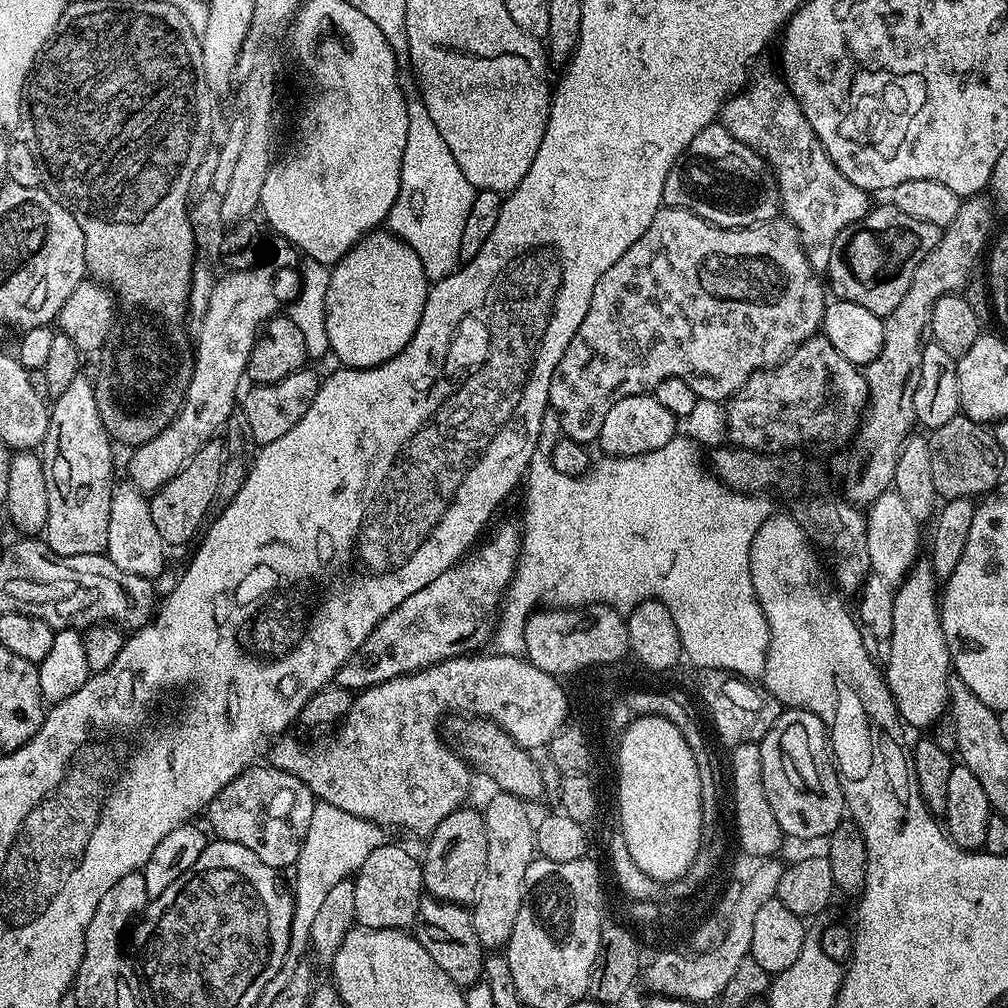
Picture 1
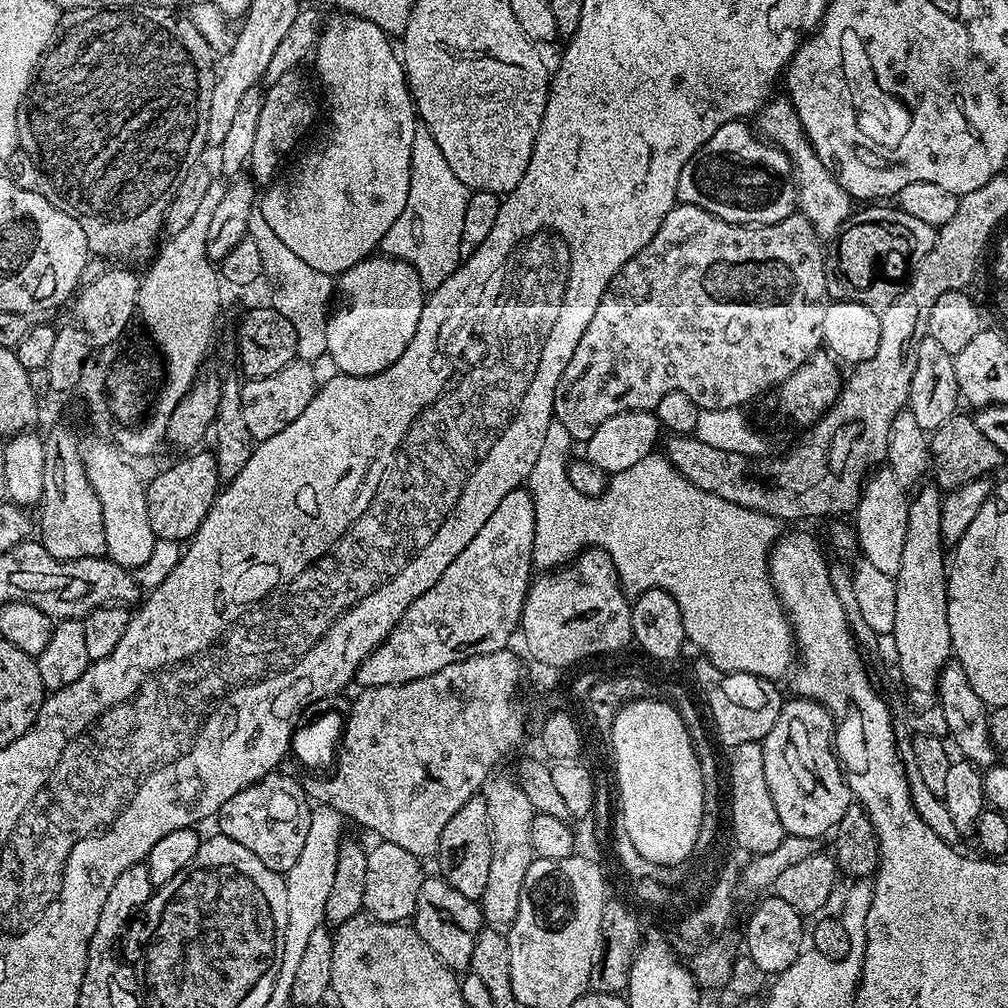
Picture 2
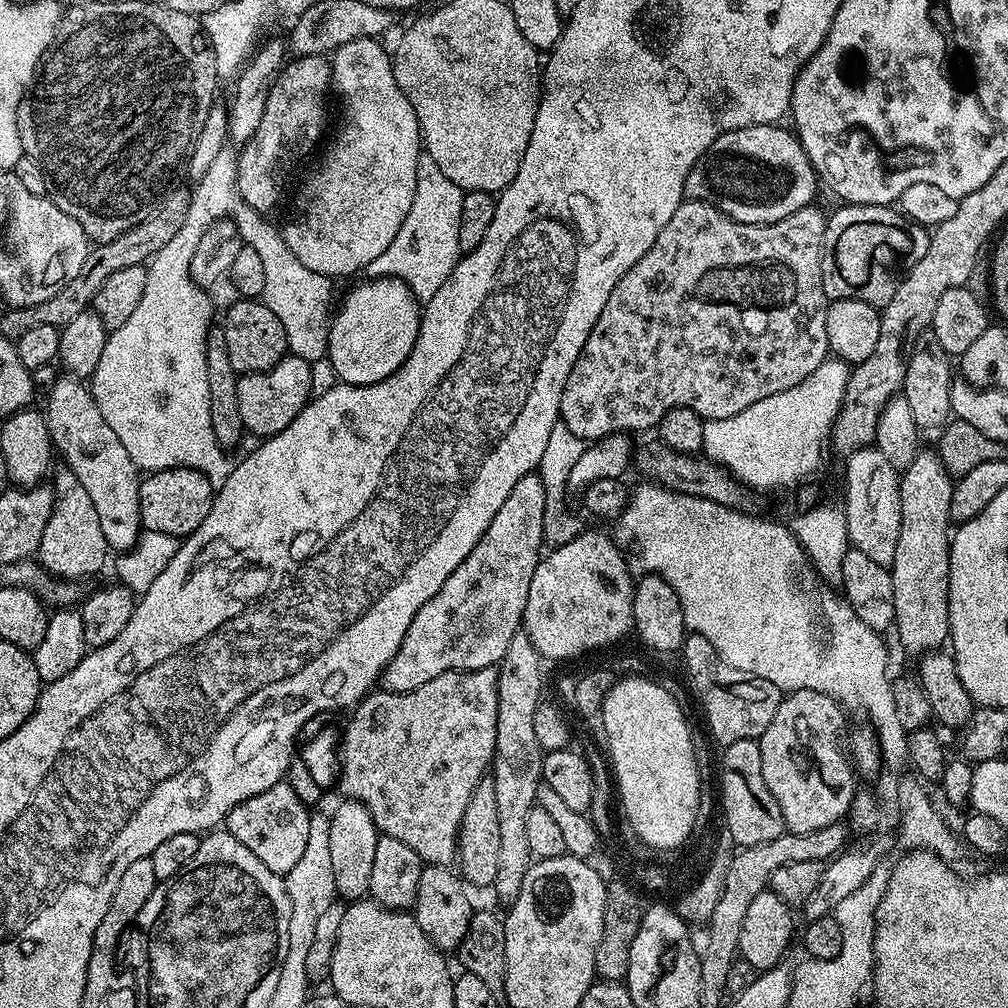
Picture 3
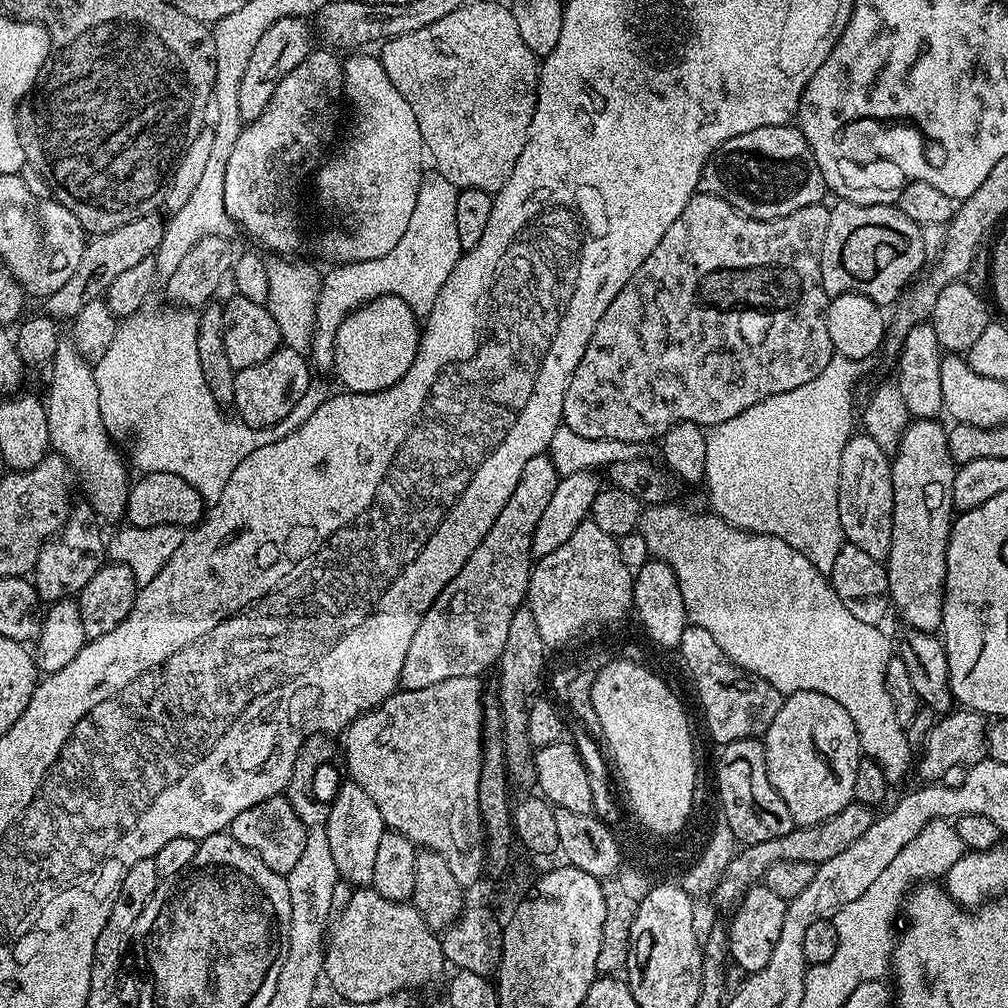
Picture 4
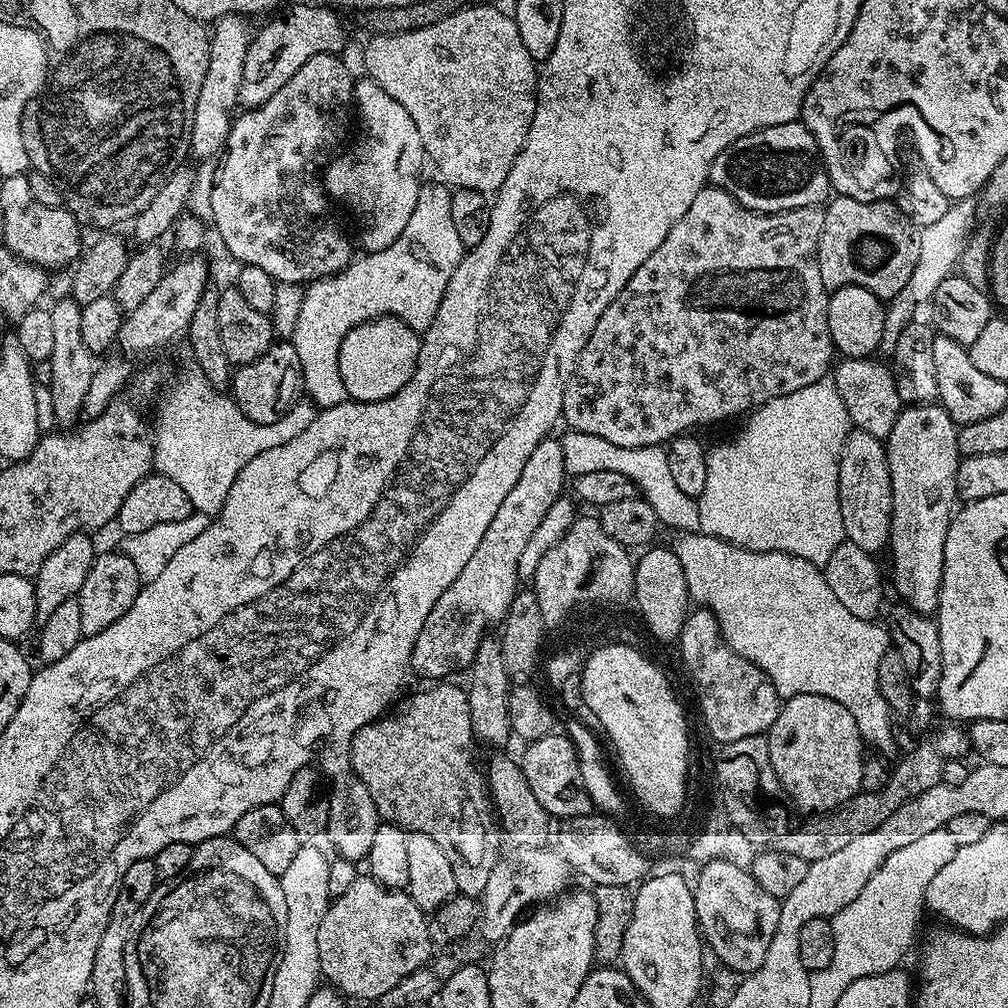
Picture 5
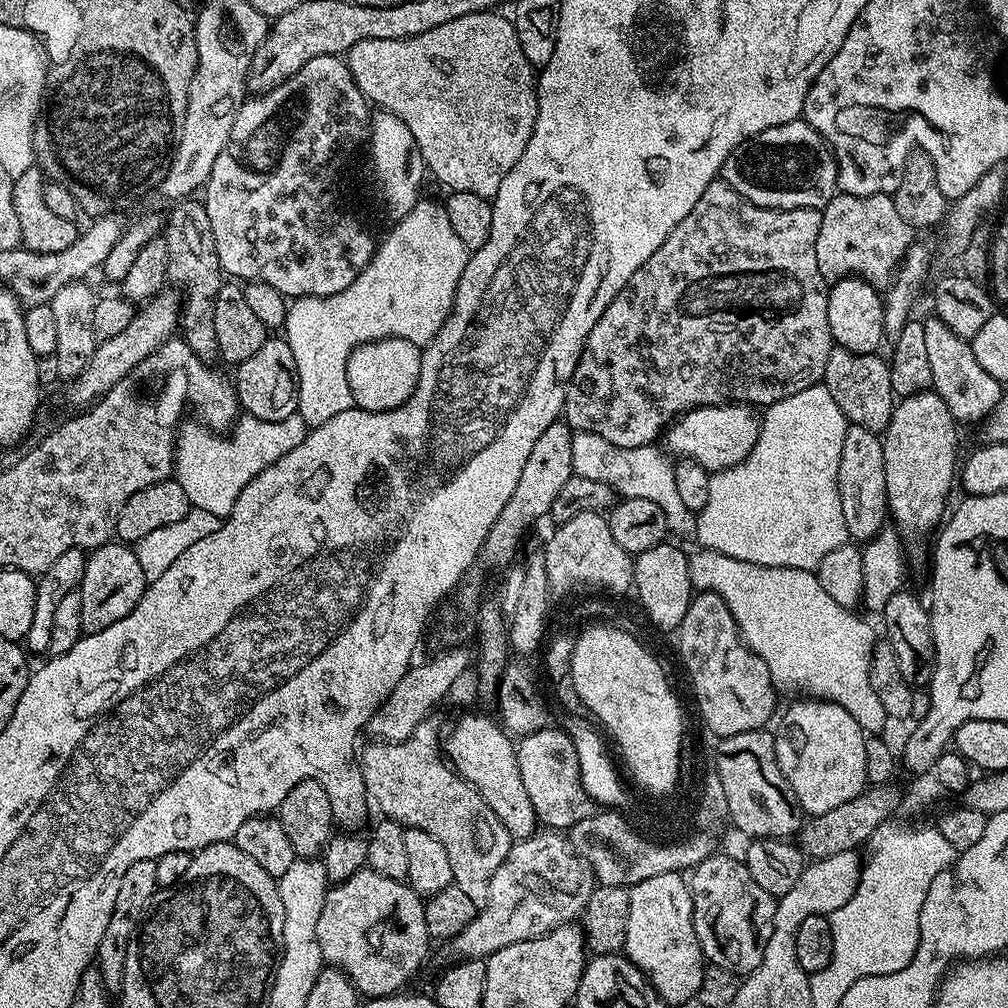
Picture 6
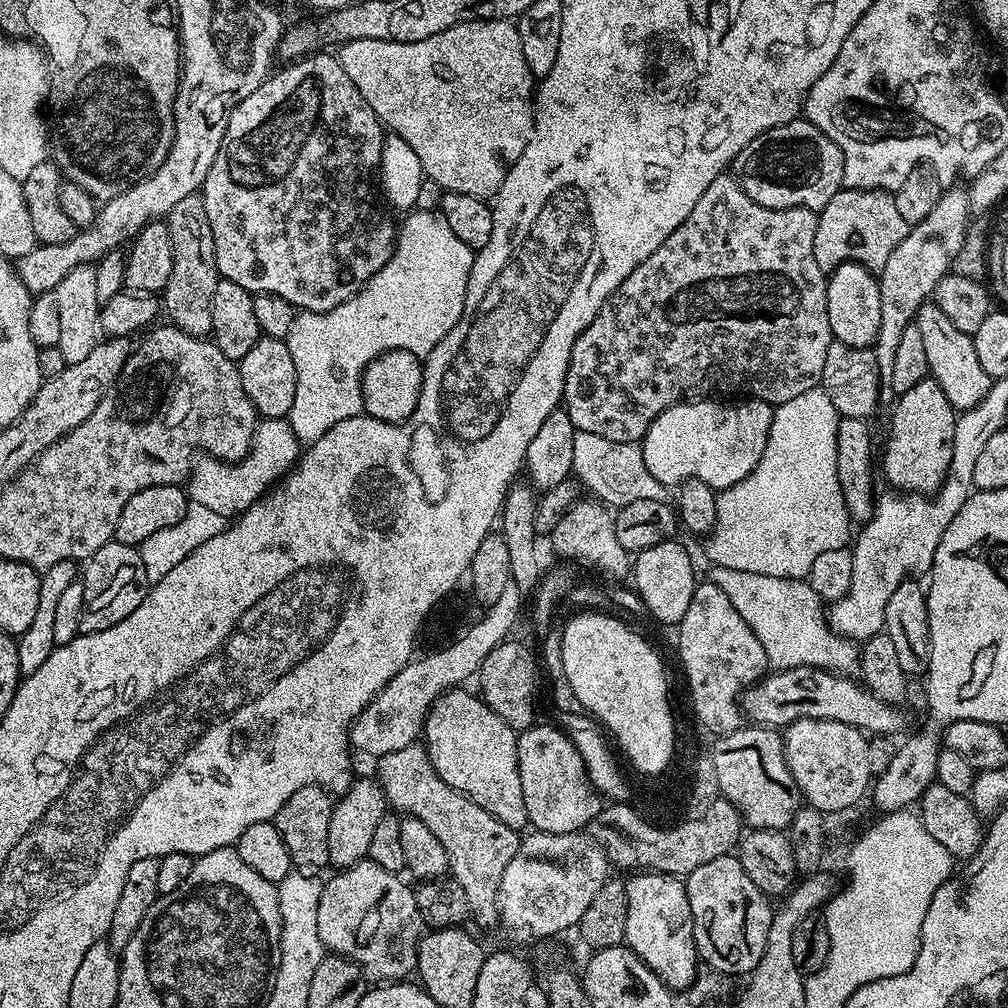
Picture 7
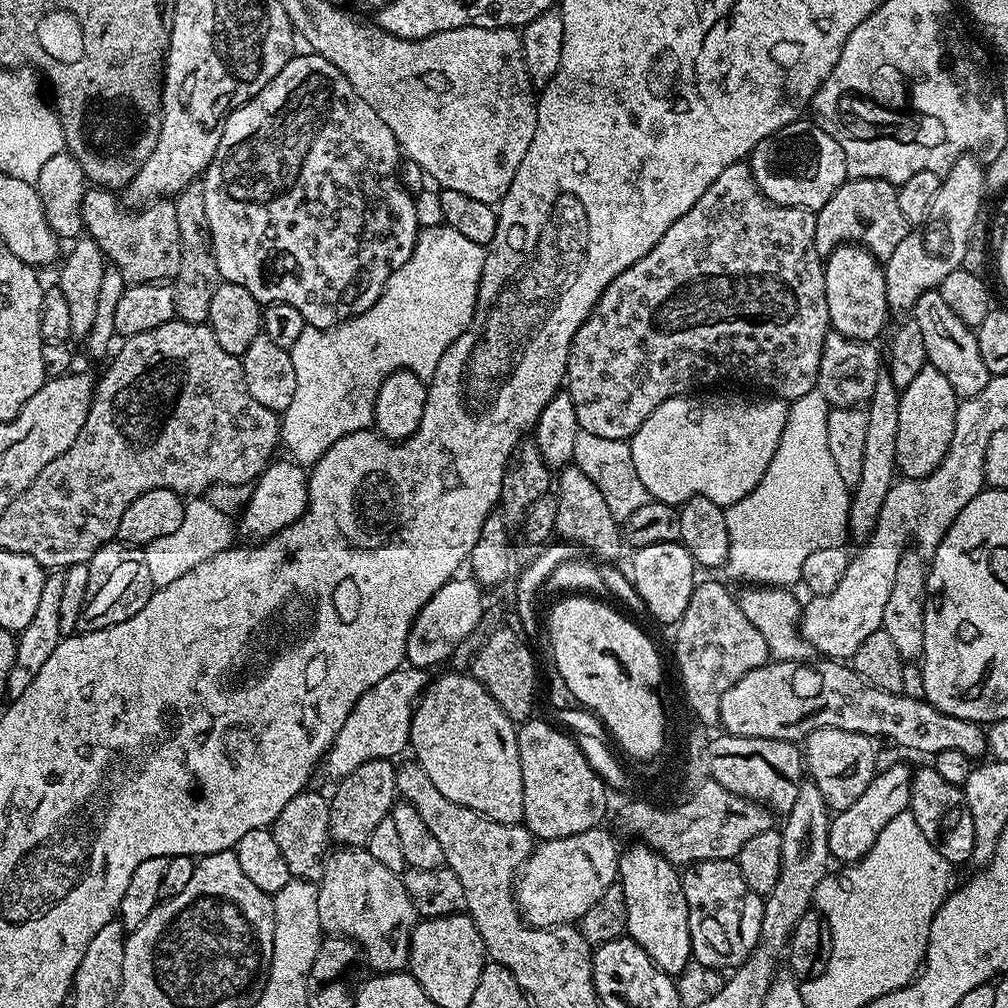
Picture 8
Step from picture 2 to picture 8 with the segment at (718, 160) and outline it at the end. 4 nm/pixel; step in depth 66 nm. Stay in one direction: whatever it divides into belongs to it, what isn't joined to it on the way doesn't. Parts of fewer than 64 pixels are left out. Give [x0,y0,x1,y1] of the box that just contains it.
[750,118,849,210]

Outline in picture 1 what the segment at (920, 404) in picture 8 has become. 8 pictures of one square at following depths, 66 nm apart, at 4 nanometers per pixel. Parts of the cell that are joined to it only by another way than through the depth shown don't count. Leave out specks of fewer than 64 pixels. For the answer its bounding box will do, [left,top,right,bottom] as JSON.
[883,563,954,730]

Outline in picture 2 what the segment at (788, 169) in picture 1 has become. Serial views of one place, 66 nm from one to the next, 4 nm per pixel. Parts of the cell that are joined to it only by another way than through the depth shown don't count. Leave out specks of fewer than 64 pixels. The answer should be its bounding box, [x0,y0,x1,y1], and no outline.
[755,98,854,238]

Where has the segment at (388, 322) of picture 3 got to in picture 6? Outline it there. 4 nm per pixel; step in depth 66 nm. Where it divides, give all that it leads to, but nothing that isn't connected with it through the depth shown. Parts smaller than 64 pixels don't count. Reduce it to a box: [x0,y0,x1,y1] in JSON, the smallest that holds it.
[345,337,420,412]

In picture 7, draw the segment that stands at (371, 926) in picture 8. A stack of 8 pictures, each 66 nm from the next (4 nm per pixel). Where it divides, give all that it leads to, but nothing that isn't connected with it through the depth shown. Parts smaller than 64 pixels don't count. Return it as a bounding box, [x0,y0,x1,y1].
[318,859,426,982]

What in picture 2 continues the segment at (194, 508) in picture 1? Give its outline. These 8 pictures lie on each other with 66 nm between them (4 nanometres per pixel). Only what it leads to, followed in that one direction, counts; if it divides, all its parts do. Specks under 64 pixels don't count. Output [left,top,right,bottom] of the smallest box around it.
[146,450,222,542]

